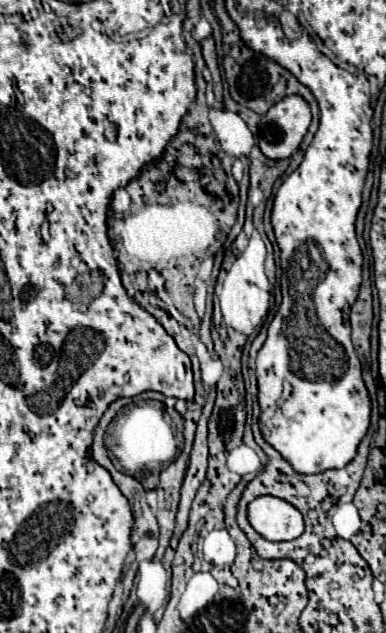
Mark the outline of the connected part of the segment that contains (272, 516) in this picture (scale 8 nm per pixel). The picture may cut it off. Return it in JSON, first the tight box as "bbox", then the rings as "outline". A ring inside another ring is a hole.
{"bbox":[247,496,303,542],"outline":[[[275,496],[255,498],[249,504],[247,516],[251,526],[271,542],[295,540],[303,534],[303,518],[299,510]]]}

